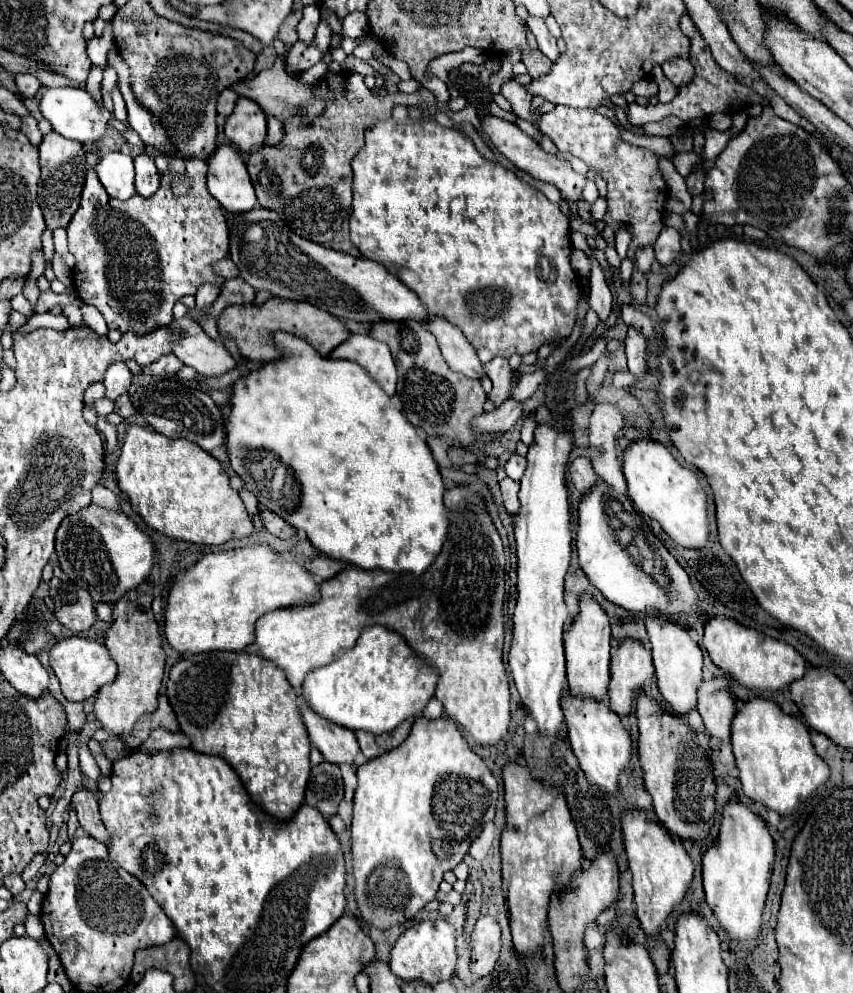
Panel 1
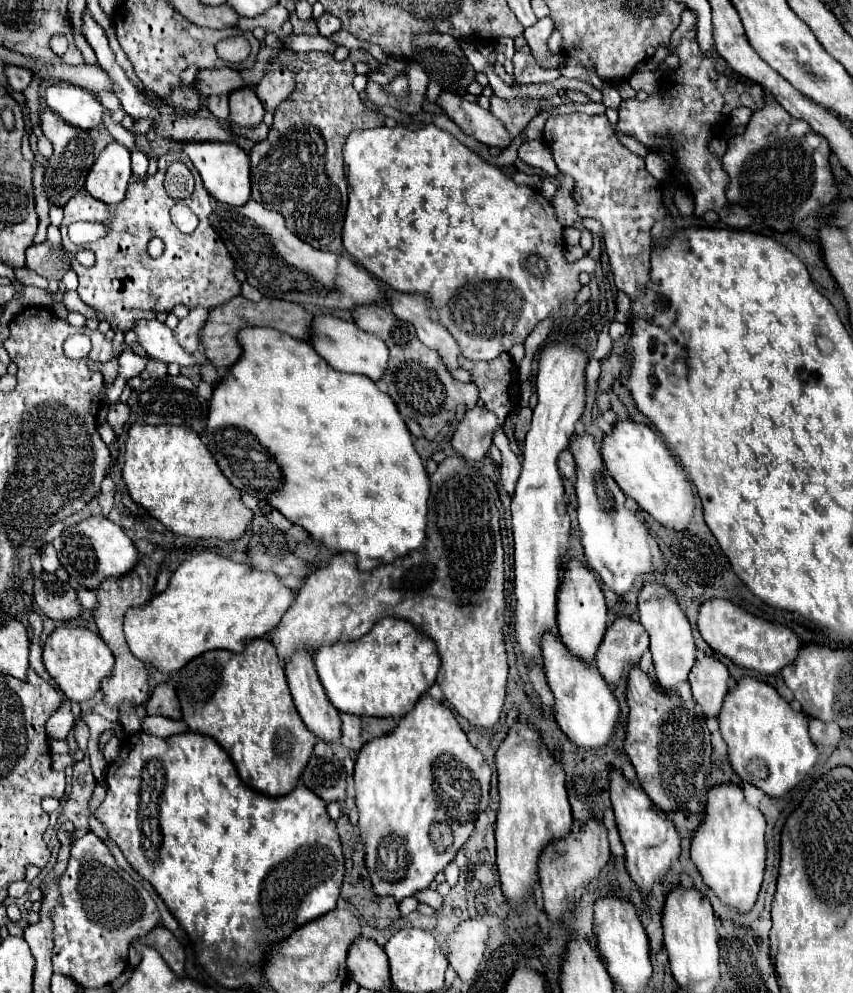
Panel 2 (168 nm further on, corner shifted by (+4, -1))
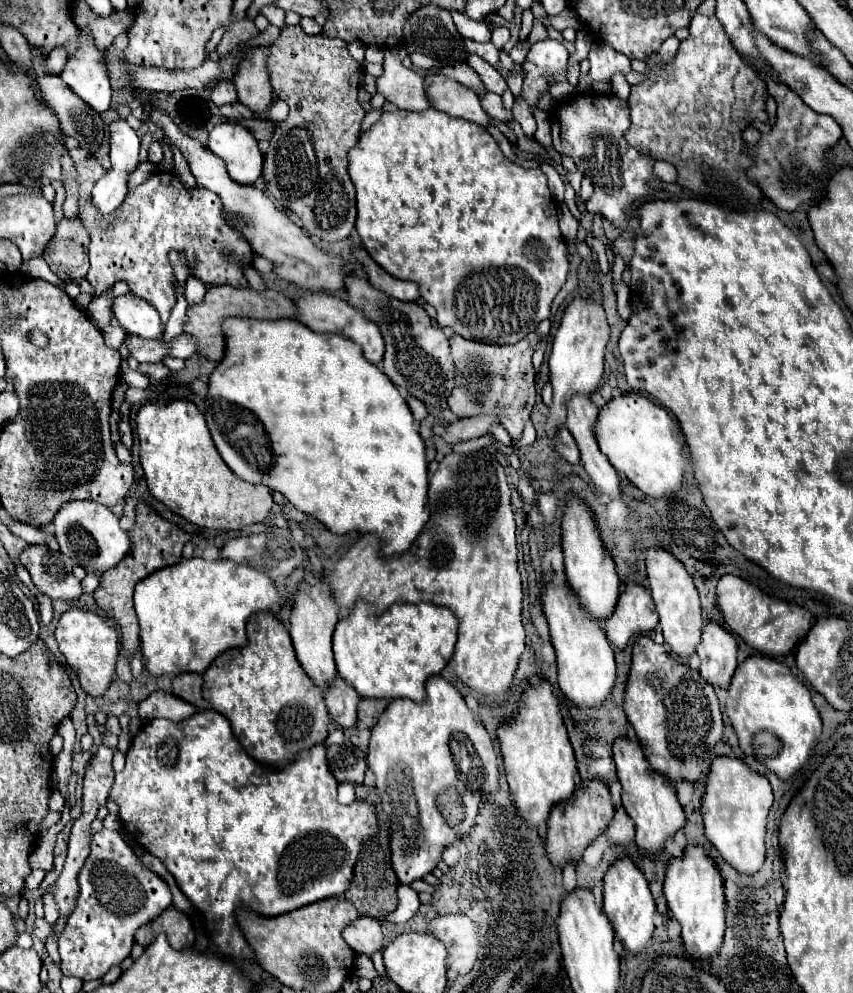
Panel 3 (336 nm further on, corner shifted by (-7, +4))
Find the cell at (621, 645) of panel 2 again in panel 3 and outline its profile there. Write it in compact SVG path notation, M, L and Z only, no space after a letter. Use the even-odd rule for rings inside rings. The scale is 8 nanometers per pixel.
M627 582L613 616L605 622L605 634L617 652L625 650L631 638L655 630L657 624L659 616L649 590L635 582Z

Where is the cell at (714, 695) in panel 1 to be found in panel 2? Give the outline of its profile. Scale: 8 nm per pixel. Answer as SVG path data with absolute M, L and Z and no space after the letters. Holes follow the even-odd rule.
M704 655L702 659L696 659L688 681L692 687L692 695L706 717L716 717L720 713L724 695L728 691L728 679L730 675L726 665L714 655Z

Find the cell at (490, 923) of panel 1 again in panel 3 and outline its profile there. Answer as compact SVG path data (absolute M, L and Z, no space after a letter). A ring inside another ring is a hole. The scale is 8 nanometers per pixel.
M449 914L433 918L429 932L447 946L449 968L459 974L469 974L481 950L481 934L477 924L463 914Z

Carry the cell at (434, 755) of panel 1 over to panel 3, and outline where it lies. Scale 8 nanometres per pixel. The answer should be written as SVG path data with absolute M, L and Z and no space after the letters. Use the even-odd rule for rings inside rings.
M431 676L425 690L427 698L421 704L413 704L413 700L391 702L389 710L383 712L381 720L371 730L367 752L367 766L375 774L375 788L381 796L381 808L389 824L391 864L401 884L411 884L431 874L443 850L471 832L481 800L499 790L499 766L493 742L483 724L473 718L459 690L441 676Z

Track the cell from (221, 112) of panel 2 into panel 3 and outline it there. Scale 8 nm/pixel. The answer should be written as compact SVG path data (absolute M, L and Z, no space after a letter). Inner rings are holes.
M221 80L221 84L215 84L211 90L211 100L217 106L225 106L225 104L235 104L237 102L237 92L231 80Z

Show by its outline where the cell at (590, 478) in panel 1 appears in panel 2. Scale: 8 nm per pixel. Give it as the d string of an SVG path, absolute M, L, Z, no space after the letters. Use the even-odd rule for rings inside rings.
M564 449L558 457L558 467L562 471L564 477L568 477L570 481L576 481L576 463L574 463L574 457L570 453L570 449Z

